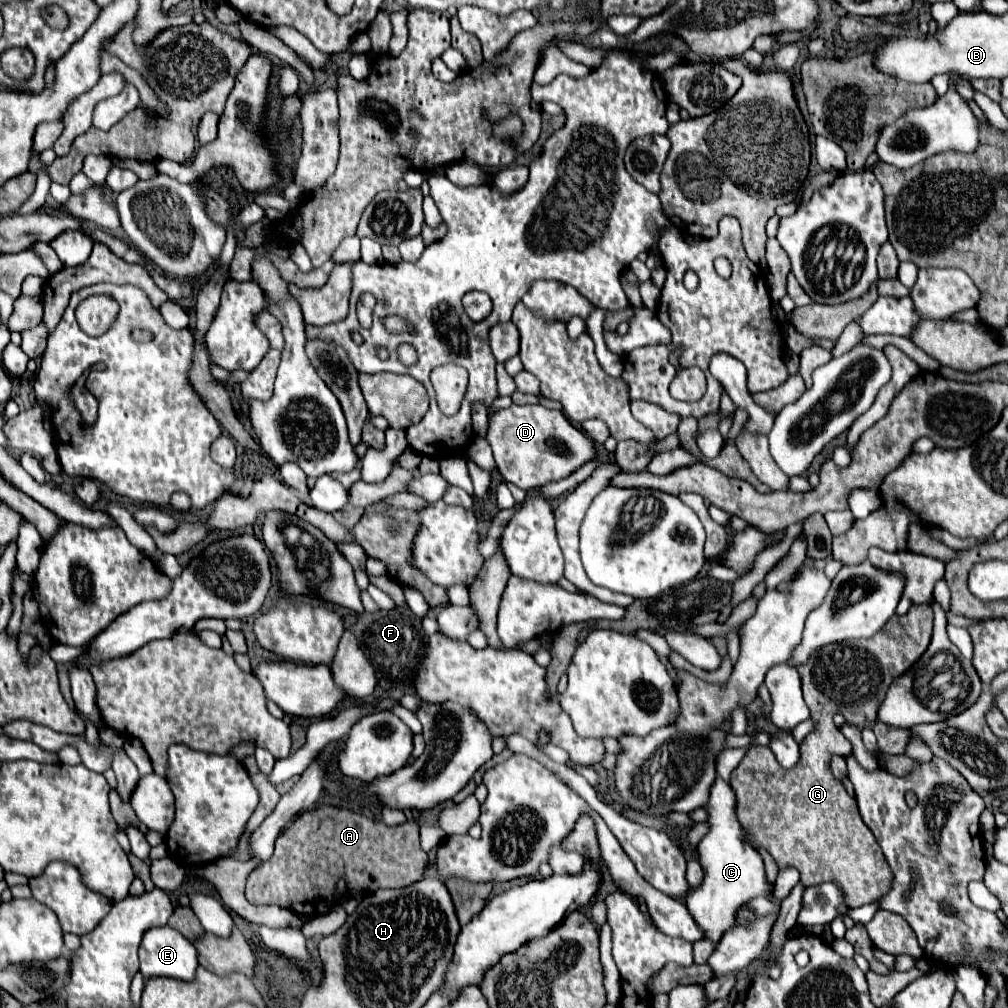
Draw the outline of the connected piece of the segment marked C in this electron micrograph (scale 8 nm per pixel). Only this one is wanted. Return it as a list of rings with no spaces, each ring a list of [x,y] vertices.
[[[717,777],[711,787],[707,811],[709,811],[707,821],[711,825],[711,831],[697,845],[699,861],[705,869],[705,879],[697,889],[689,893],[685,905],[693,915],[697,927],[703,931],[705,939],[717,945],[721,937],[729,929],[733,929],[735,911],[739,905],[755,897],[767,897],[769,901],[775,901],[775,883],[767,881],[761,853],[747,843],[743,843],[741,823],[735,817],[735,793],[721,777]]]

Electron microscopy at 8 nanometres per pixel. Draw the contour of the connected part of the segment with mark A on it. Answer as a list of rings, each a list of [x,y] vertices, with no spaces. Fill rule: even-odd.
[[[317,807],[315,811],[301,813],[295,817],[295,821],[277,837],[275,851],[269,861],[255,867],[247,877],[245,897],[253,905],[277,905],[287,907],[297,915],[303,917],[319,917],[331,911],[337,899],[337,883],[345,879],[347,891],[353,893],[369,893],[369,887],[375,879],[375,891],[385,887],[407,887],[415,881],[419,881],[427,869],[427,853],[419,847],[419,827],[413,821],[407,821],[405,825],[389,827],[383,821],[375,821],[373,817],[367,817],[359,811],[349,809],[329,809],[329,807]]]

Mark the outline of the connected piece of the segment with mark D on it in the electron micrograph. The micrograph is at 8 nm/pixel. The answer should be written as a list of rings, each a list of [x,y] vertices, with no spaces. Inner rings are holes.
[[[513,403],[507,409],[499,409],[489,421],[487,441],[493,449],[493,457],[503,479],[515,483],[525,491],[571,475],[597,453],[595,443],[589,441],[589,437],[577,427],[573,427],[559,409],[547,409],[539,403]]]

